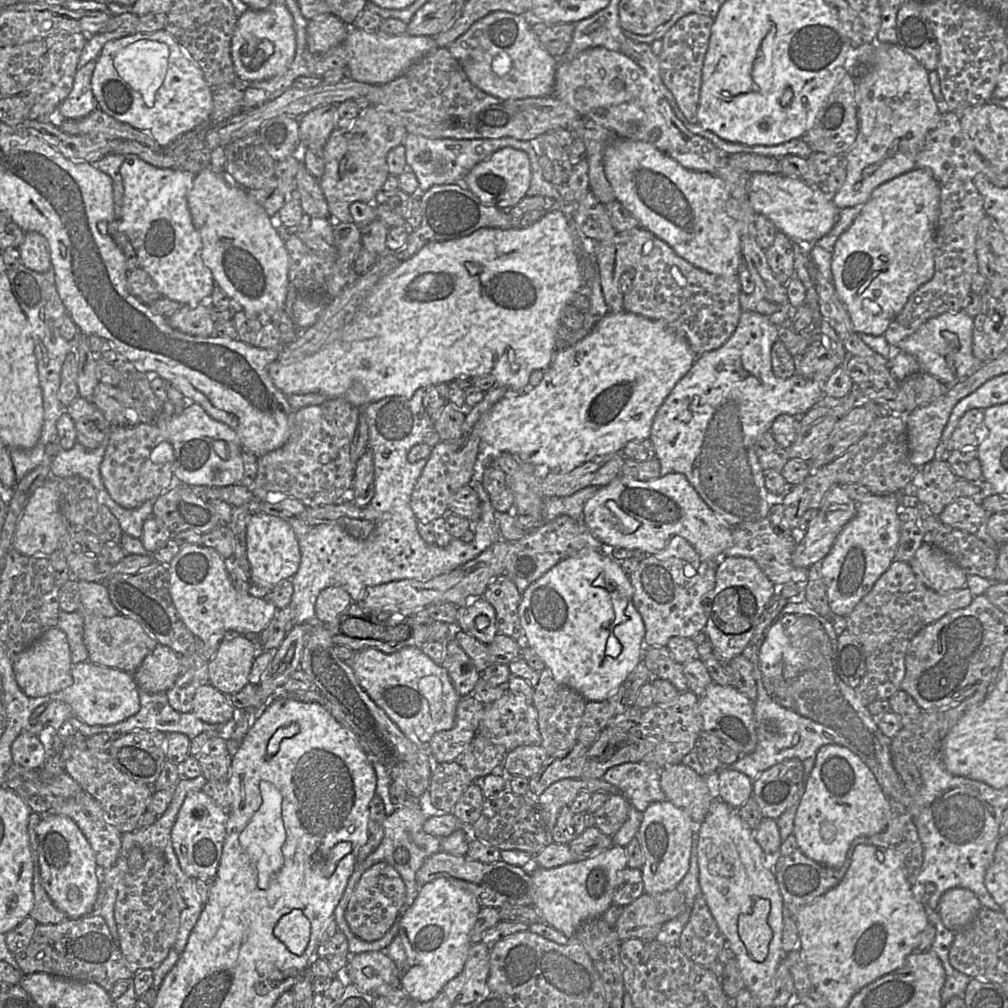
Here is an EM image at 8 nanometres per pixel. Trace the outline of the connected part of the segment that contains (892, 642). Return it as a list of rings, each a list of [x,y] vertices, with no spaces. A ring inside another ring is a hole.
[[[894,560],[872,589],[845,617],[846,629],[860,642],[865,652],[866,673],[854,688],[864,705],[888,700],[900,690],[905,676],[905,656],[912,638],[925,626],[944,615],[970,605],[973,594],[968,587],[939,593],[926,587],[908,562]]]

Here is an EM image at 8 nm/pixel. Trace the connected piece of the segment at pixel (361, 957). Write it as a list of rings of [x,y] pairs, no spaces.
[[[381,951],[351,955],[347,968],[351,982],[364,992],[372,993],[382,985],[401,986],[396,964]]]

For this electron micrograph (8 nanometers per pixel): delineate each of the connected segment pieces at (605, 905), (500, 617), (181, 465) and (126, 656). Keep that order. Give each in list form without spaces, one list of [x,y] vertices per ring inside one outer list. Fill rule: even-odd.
[[[612,846],[600,854],[584,860],[570,862],[555,868],[538,867],[532,858],[522,868],[528,873],[534,884],[534,908],[539,912],[544,923],[562,932],[568,938],[575,938],[578,928],[586,921],[602,917],[613,903],[614,891],[619,883],[619,874],[628,867],[626,847]]]
[[[501,574],[489,583],[482,597],[495,610],[498,633],[513,638],[524,648],[526,637],[518,612],[521,594],[515,583],[506,574]]]
[[[194,402],[180,414],[168,419],[167,431],[174,453],[175,479],[190,487],[225,487],[240,484],[244,473],[242,458],[244,450],[237,433],[227,424],[213,419],[202,406]],[[216,440],[226,443],[228,450],[226,459],[217,455],[213,445]]]
[[[85,606],[79,607],[77,611],[84,619],[83,640],[88,650],[88,660],[95,664],[134,674],[146,656],[159,644],[132,618],[122,615],[114,617],[95,615]]]

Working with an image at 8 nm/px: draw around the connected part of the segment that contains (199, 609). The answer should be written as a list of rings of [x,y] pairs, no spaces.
[[[203,545],[181,547],[168,565],[170,595],[186,627],[206,643],[221,643],[230,634],[257,637],[275,619],[277,607],[263,597],[238,591],[227,572],[225,559]]]

